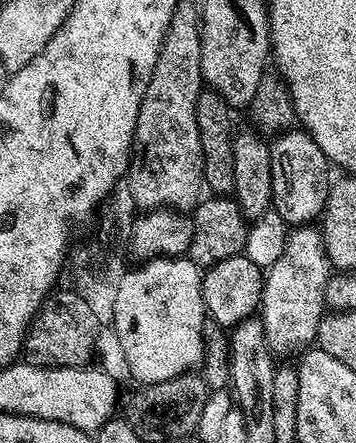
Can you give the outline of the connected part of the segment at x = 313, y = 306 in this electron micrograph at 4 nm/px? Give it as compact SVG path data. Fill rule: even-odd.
M301 225L290 230L285 236L283 253L279 253L279 261L264 272L265 288L261 294L259 320L265 331L265 341L274 356L289 355L292 351L301 353L316 340L317 330L326 314L325 287L329 284L331 264L325 252L325 241L316 226Z

